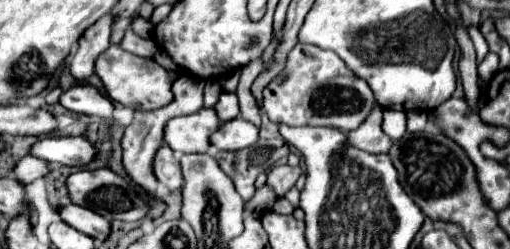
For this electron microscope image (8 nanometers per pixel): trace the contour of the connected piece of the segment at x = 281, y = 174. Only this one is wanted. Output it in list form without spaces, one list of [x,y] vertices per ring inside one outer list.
[[[281,165],[281,167],[273,167],[267,173],[267,183],[275,189],[277,197],[283,197],[297,181],[297,177],[303,173],[301,167],[289,167],[289,165]]]

